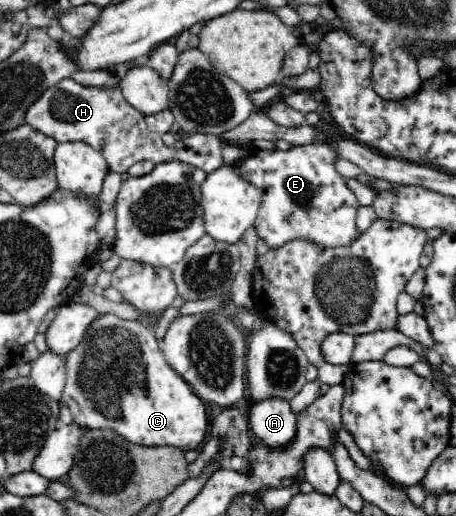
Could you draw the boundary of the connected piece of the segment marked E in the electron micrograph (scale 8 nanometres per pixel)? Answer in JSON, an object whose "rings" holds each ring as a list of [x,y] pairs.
{"rings":[[[312,142],[306,146],[292,146],[289,150],[253,149],[244,160],[232,166],[244,181],[259,190],[261,205],[254,222],[258,237],[264,239],[269,249],[278,250],[294,240],[306,240],[319,244],[321,248],[346,248],[360,238],[356,229],[356,211],[360,203],[347,186],[347,179],[336,170],[340,153],[333,144]]]}

